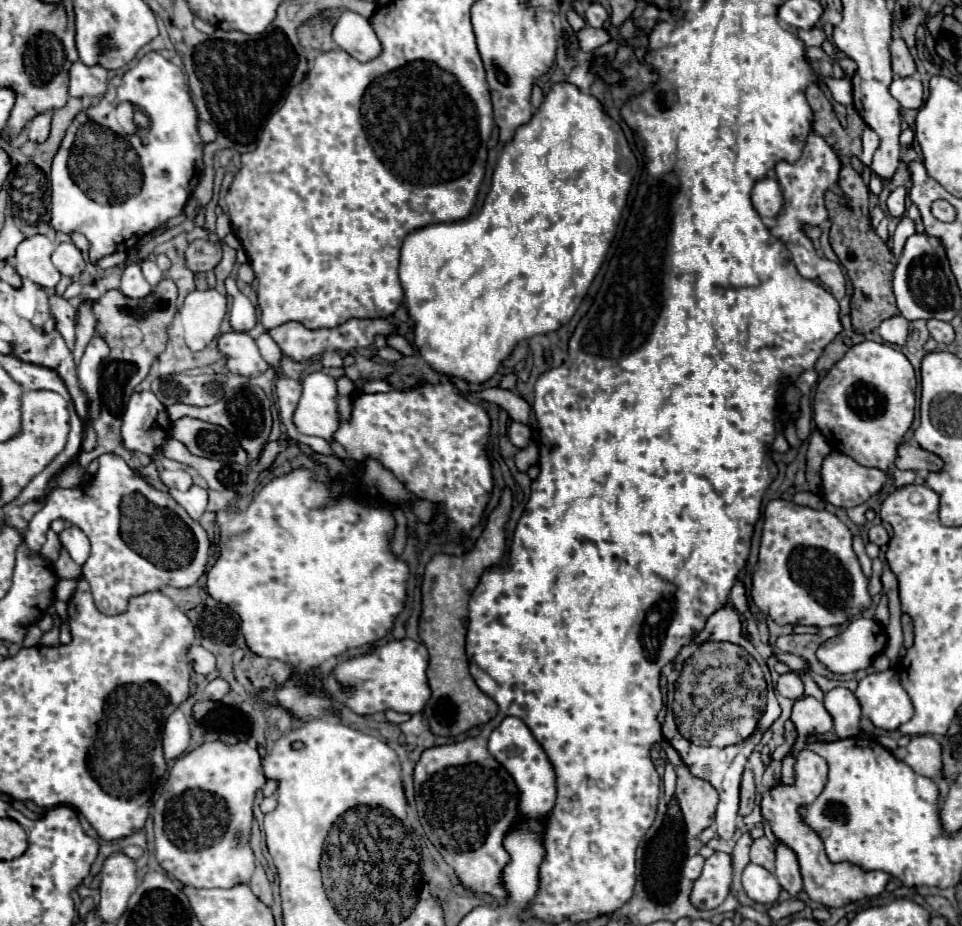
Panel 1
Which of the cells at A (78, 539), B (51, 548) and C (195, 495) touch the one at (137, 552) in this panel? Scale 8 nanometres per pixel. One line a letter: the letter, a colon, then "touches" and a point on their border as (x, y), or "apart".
A: touches (87, 539)
B: touches (45, 539)
C: touches (183, 508)

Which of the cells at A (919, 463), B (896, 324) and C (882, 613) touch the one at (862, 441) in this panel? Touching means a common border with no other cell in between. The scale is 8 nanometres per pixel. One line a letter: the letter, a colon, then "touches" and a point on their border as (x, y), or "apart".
A: touches (895, 452)
B: touches (891, 344)
C: apart

